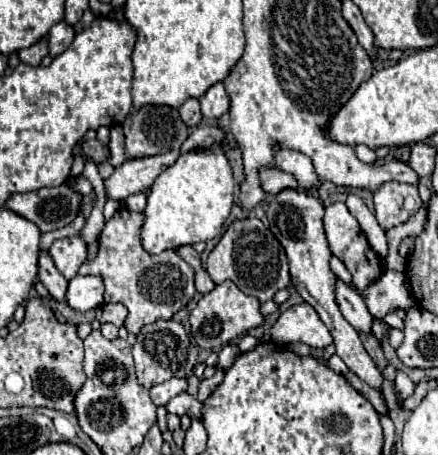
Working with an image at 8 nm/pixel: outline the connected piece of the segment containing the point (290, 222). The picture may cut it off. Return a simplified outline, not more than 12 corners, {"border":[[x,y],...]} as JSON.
{"border":[[277,193],[269,229],[291,283],[319,313],[337,355],[381,389],[381,373],[335,299],[337,275],[317,197]]}

